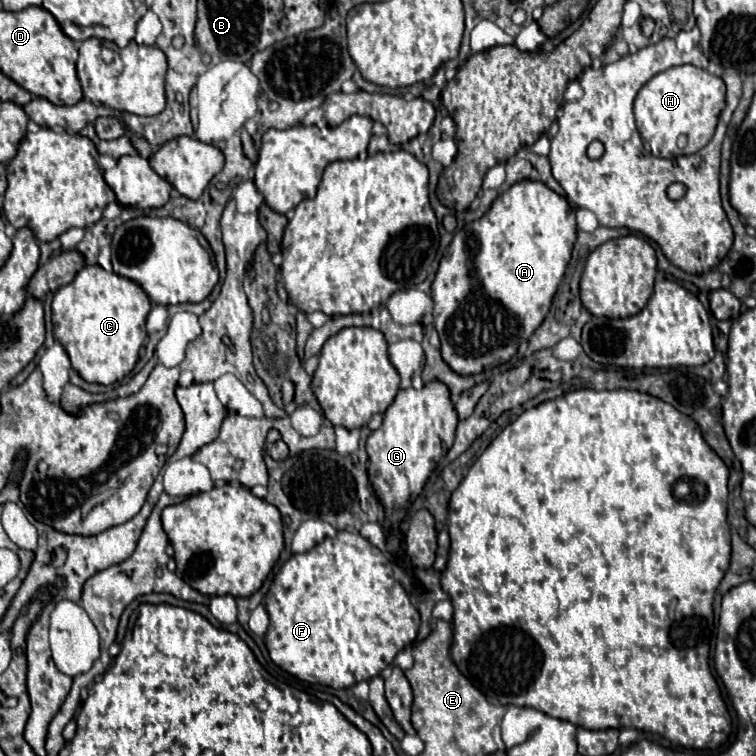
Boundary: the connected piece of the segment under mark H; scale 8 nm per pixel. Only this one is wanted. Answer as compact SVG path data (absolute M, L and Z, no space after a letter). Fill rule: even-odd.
M662 39L656 43L656 73L636 95L634 115L642 139L650 145L654 157L674 159L680 155L692 155L700 151L714 135L718 117L726 107L726 87L724 81L716 75L710 75L706 69L686 65L700 63L700 53L682 53L676 47L674 39ZM684 133L688 145L678 149L676 139Z

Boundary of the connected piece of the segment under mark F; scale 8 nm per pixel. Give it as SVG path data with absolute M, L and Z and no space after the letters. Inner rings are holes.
M338 531L334 539L324 539L314 549L292 555L266 595L266 611L270 615L266 633L270 659L306 683L320 683L334 689L344 689L380 675L416 639L420 627L418 609L412 605L406 589L394 579L394 559L372 547L362 535L350 531Z

